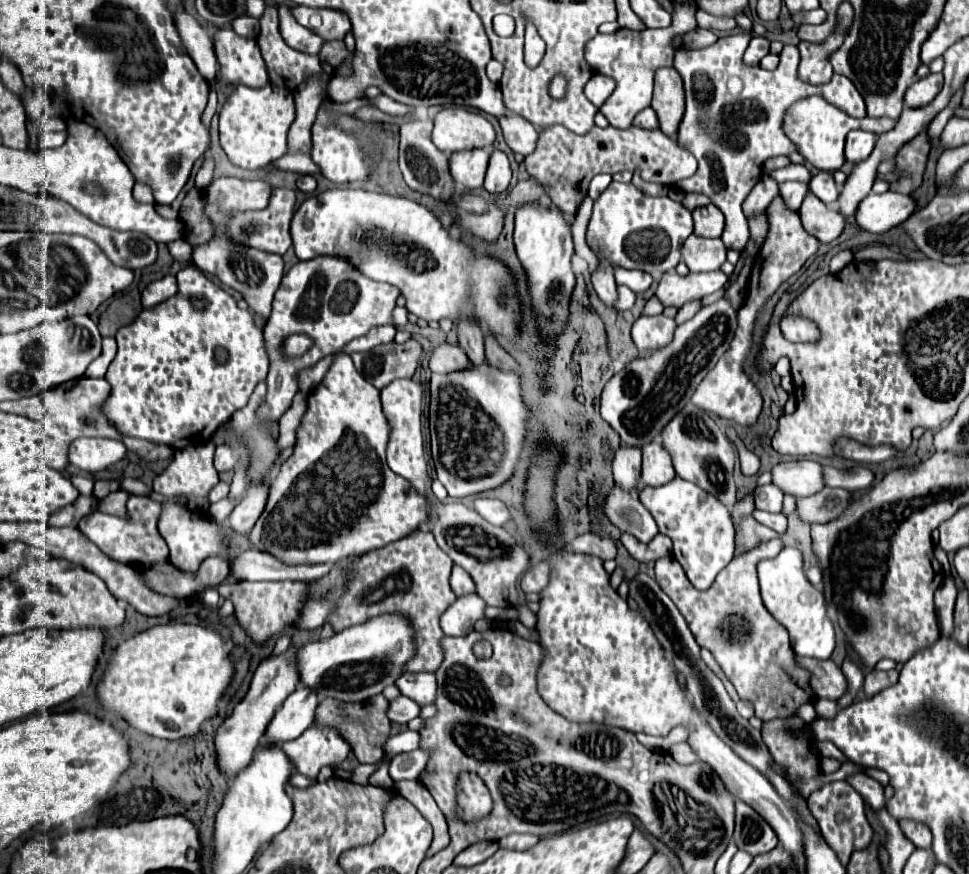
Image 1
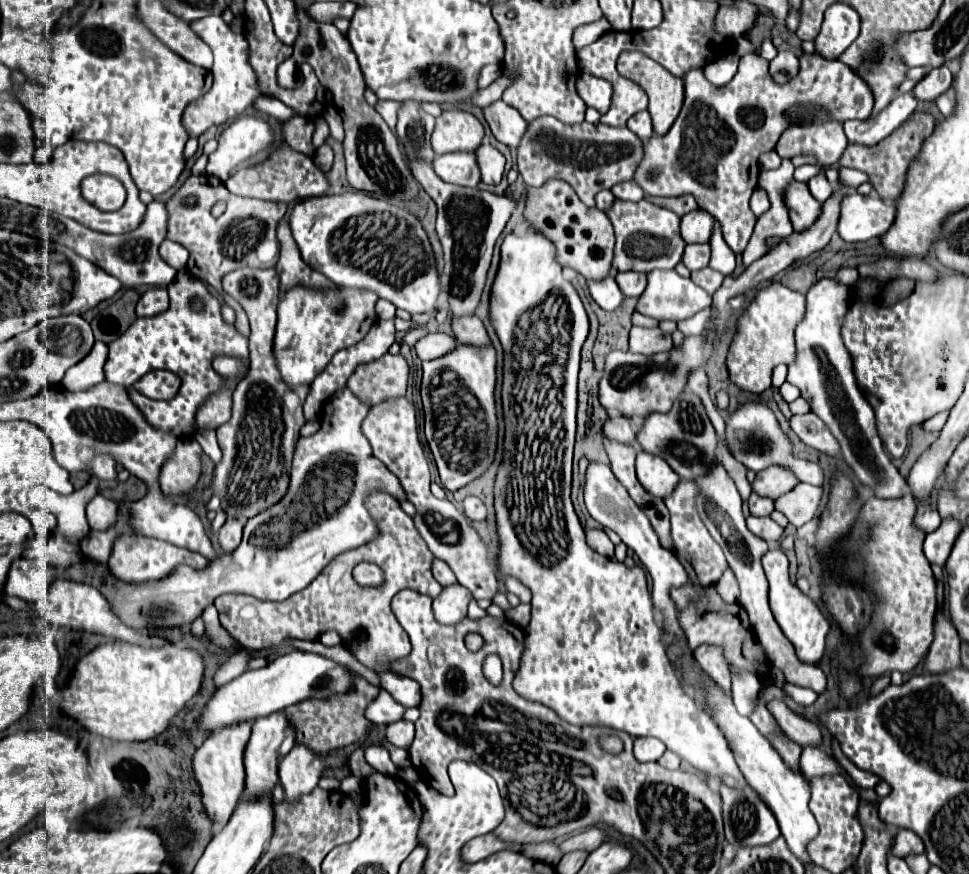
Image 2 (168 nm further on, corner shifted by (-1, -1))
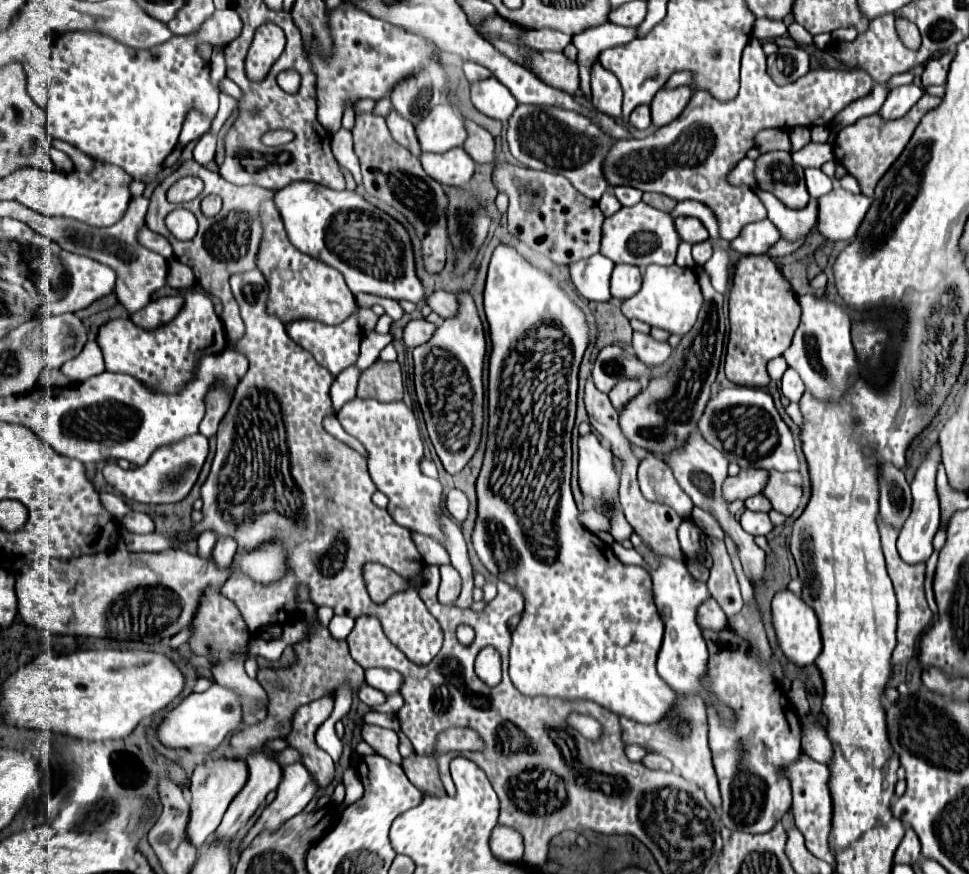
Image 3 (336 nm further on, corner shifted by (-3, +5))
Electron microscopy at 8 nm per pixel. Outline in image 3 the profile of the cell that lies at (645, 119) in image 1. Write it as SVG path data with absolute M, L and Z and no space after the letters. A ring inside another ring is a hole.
M638 106L632 114L630 114L630 124L638 130L646 130L652 122L650 122L650 106Z

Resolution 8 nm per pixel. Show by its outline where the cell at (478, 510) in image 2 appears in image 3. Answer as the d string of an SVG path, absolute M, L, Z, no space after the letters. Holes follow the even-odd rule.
M450 490L448 496L446 496L446 508L456 520L464 522L466 516L468 516L468 498L466 498L466 494L462 490Z

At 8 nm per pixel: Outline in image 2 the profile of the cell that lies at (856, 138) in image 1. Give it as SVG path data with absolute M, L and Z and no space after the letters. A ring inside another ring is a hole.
M910 92L898 94L876 116L870 116L866 120L846 120L844 134L852 144L874 146L886 136L890 136L898 126L902 126L910 118L910 112L914 112L916 108L918 108L918 100Z

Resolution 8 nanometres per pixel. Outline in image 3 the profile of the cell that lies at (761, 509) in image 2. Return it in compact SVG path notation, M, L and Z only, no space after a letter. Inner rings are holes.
M756 494L756 496L750 496L746 500L746 508L754 510L754 512L770 512L772 506L770 506L770 502L768 502L768 498L764 494Z

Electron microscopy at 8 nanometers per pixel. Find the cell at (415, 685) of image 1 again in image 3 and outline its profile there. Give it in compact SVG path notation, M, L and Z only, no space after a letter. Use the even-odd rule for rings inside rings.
M368 668L366 670L366 684L382 690L386 696L392 696L392 694L400 694L400 686L404 684L404 676L396 670Z

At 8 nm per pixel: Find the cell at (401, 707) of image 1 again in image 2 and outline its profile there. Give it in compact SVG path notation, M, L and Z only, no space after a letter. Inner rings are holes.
M380 690L380 694L366 708L366 718L372 724L382 724L382 726L402 720L402 714L404 714L404 708L398 702L394 702L394 698L390 698L386 690Z

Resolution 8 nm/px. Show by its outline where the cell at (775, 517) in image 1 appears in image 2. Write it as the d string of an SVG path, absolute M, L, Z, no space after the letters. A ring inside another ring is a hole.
M748 516L746 518L746 526L748 526L748 530L752 532L752 534L756 534L756 536L760 536L762 540L766 540L766 542L776 542L776 540L780 540L782 538L782 532L784 532L784 528L780 528L772 518L754 518L754 516Z

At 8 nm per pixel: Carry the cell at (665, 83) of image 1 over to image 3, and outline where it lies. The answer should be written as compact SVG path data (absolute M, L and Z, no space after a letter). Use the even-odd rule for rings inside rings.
M678 86L678 88L660 88L654 96L654 100L650 102L652 108L652 124L656 128L666 126L668 122L672 122L672 118L676 118L676 114L680 114L684 110L684 106L688 104L692 96L692 88L690 86Z

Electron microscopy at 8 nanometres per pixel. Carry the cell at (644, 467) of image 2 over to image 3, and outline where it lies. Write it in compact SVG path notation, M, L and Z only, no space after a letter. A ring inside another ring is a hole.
M648 452L638 468L638 482L644 498L650 502L662 502L672 506L684 520L690 518L694 508L692 500L678 486L670 466L656 454Z

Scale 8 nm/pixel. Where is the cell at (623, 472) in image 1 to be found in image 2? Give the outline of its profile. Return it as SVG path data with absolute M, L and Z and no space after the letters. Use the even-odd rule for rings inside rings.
M610 416L604 424L604 434L610 436L612 440L618 440L624 444L636 444L634 420L628 416Z

